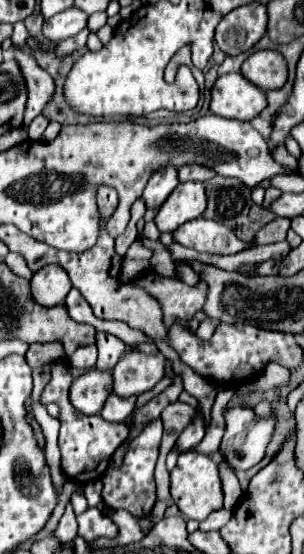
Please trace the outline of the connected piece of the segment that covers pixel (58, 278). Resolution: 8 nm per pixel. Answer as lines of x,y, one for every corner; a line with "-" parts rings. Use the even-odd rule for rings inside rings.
46,265
38,273
34,273
32,281
32,297
36,303
44,307
60,305
68,291
72,289
72,283
68,281
68,273
60,269
60,265

